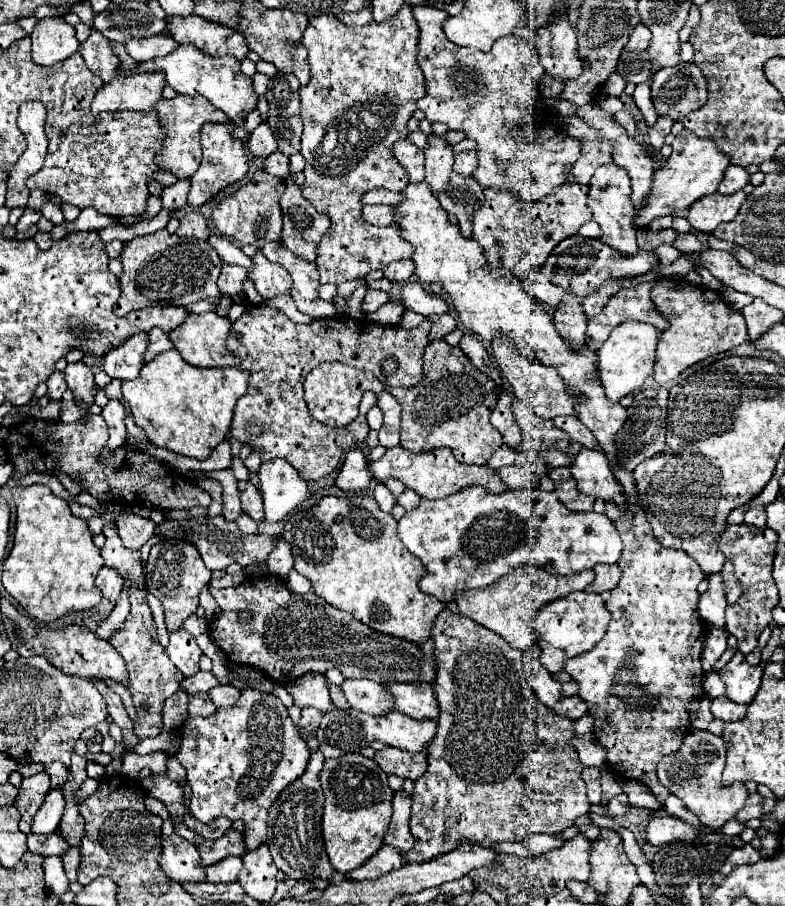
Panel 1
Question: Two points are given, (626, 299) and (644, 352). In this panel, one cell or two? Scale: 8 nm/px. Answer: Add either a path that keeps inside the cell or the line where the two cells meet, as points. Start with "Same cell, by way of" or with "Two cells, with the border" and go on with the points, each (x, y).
Two cells, with the border (597, 348), (603, 345), (603, 342), (609, 337), (611, 330), (615, 326), (629, 320), (648, 322), (656, 326), (657, 330), (661, 332)

